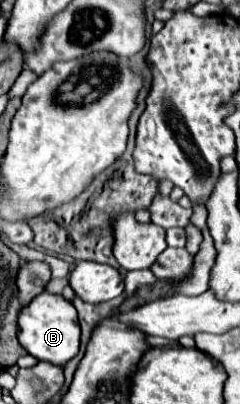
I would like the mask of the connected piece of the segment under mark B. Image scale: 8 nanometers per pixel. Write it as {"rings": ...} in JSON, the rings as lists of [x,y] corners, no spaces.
{"rings":[[[42,291],[30,305],[22,307],[18,315],[18,339],[20,345],[38,361],[48,361],[54,365],[66,365],[76,353],[80,345],[80,325],[76,309],[70,301],[66,301],[62,295],[52,295],[48,291]]]}

